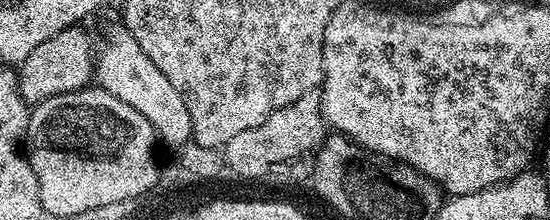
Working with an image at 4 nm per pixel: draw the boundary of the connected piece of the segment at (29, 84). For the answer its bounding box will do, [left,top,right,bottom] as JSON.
[16,27,95,107]

